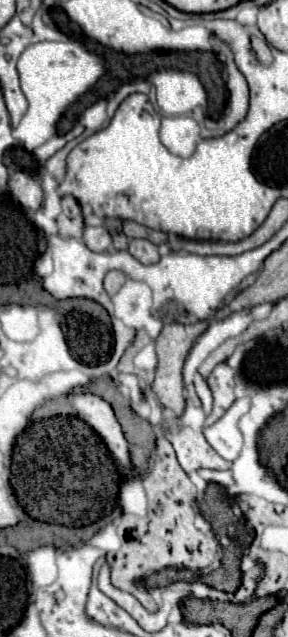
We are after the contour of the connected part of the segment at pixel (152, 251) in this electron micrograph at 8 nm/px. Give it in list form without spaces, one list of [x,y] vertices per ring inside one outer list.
[[[130,240],[128,252],[142,264],[154,264],[160,260],[158,246],[152,244],[150,240]]]

